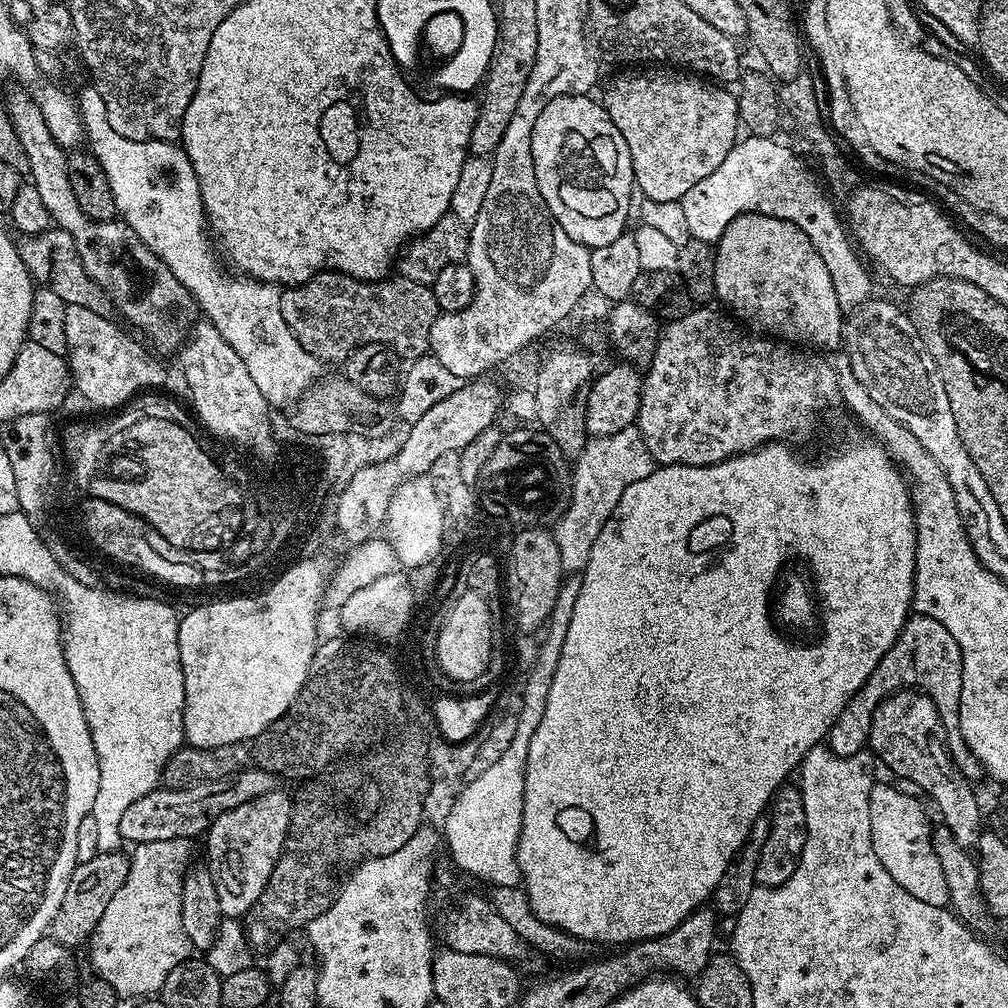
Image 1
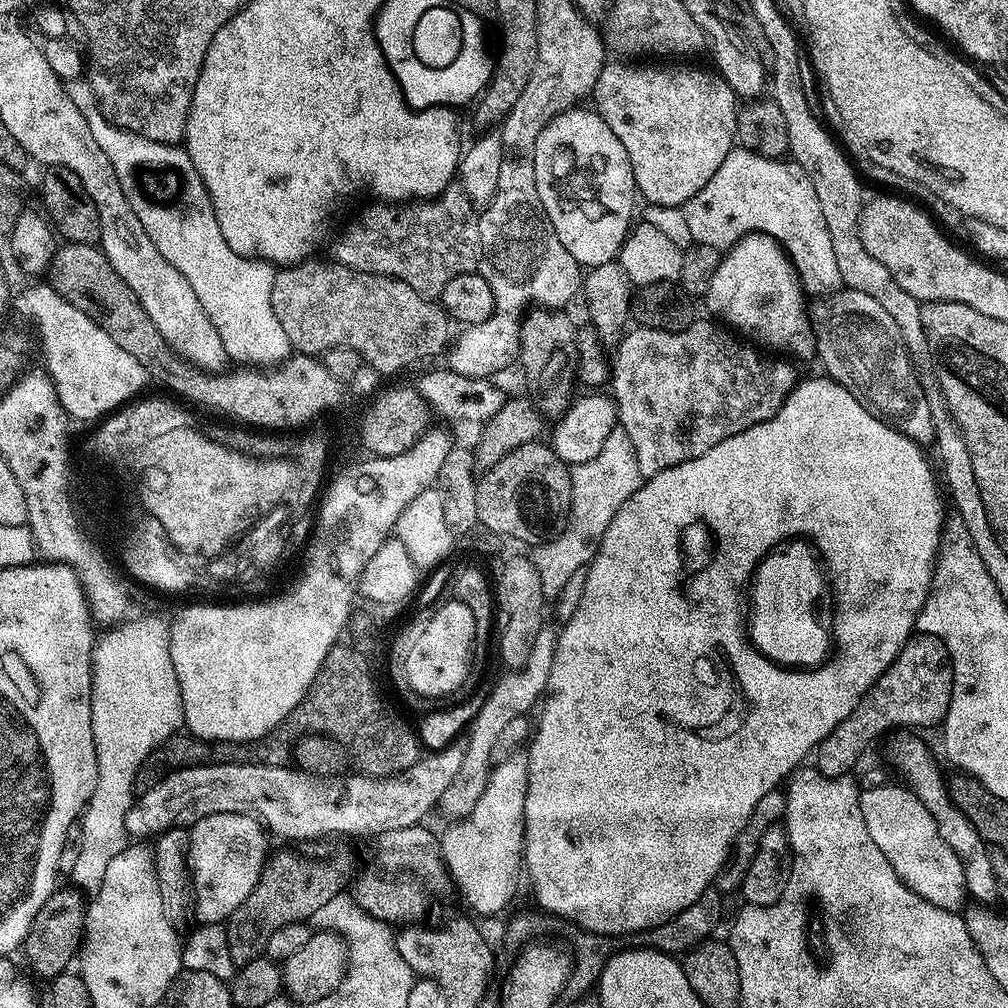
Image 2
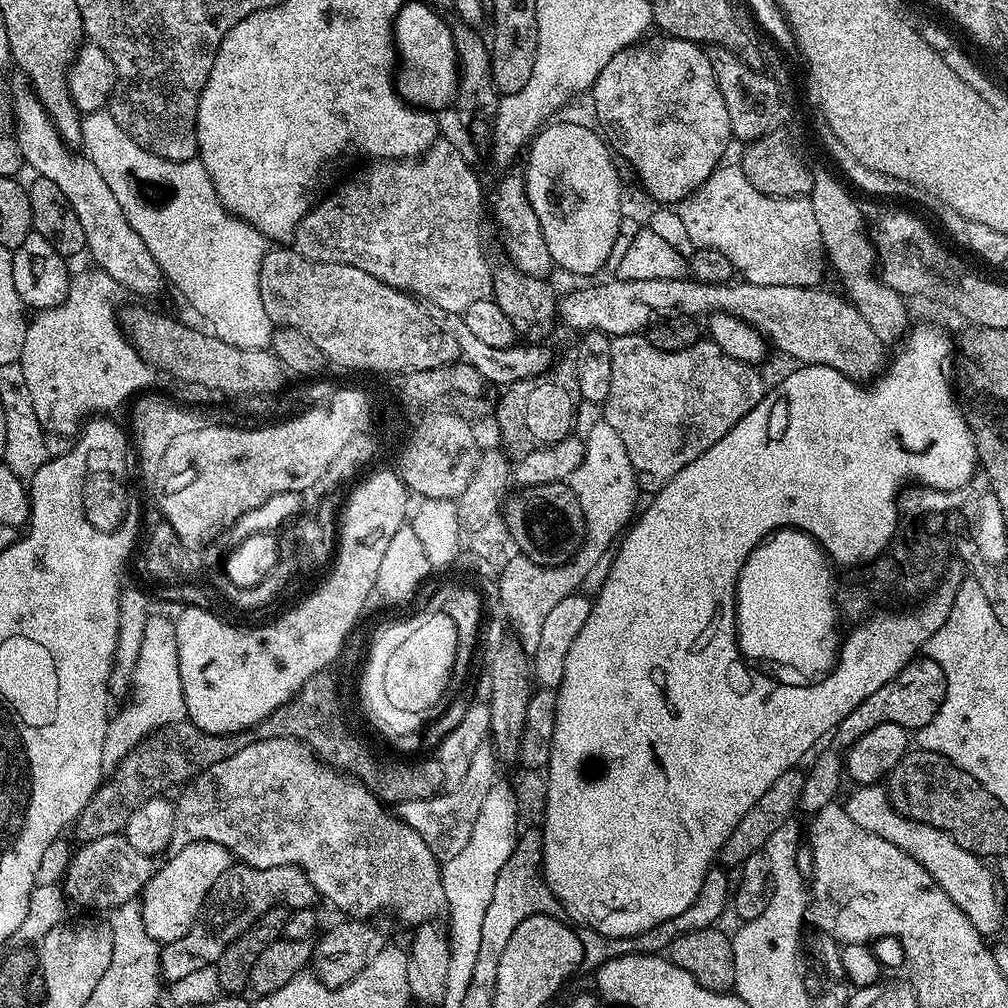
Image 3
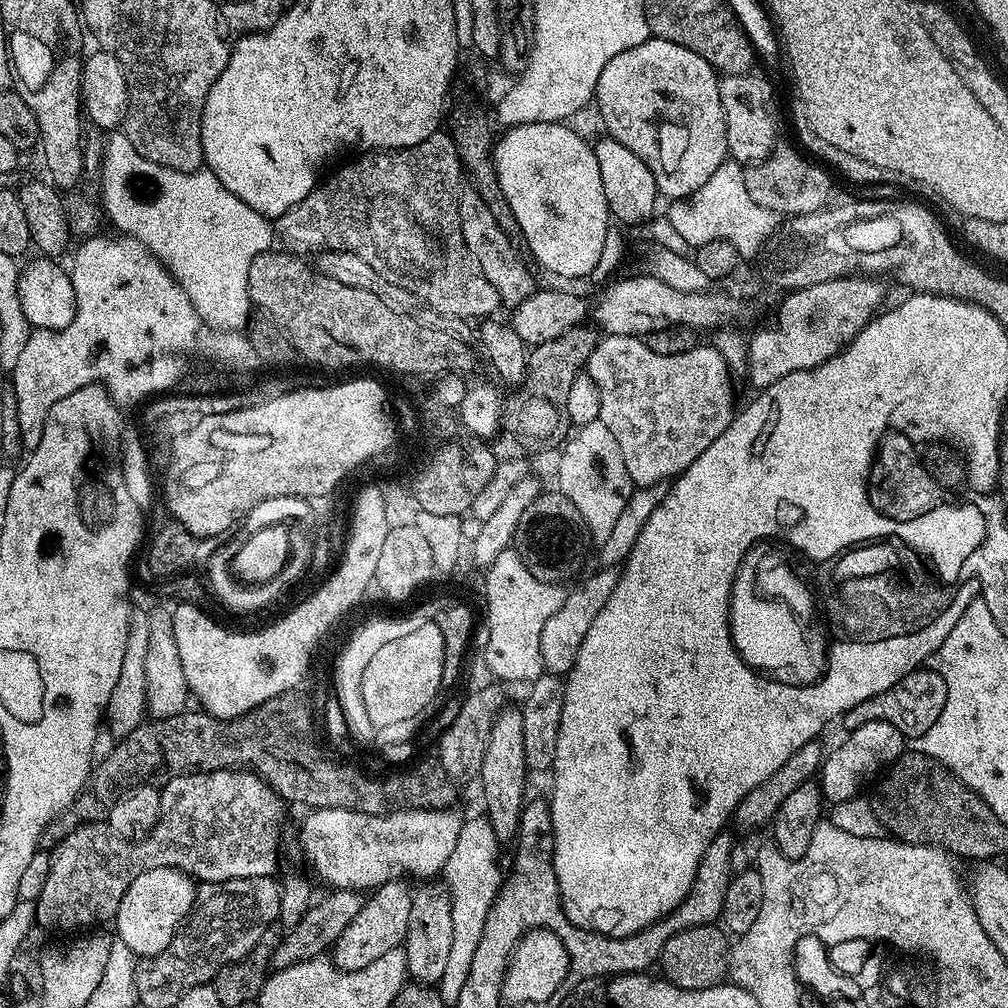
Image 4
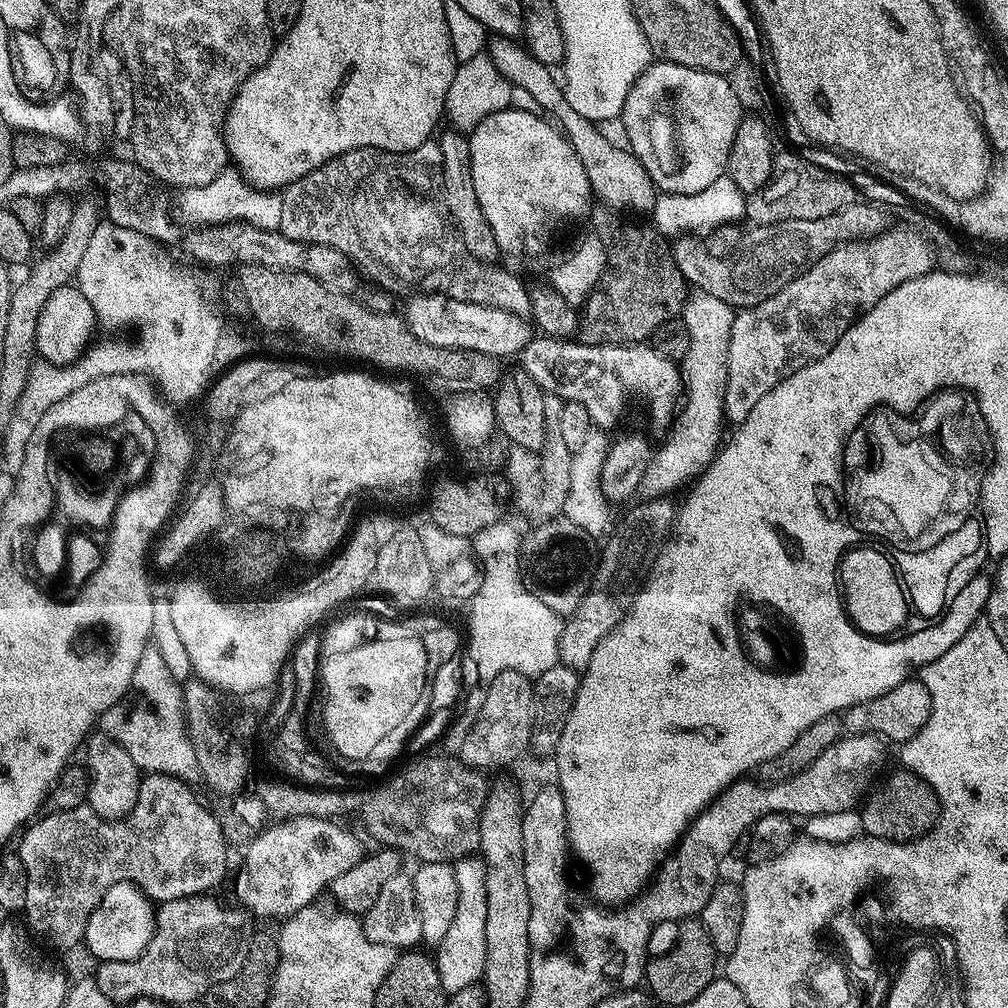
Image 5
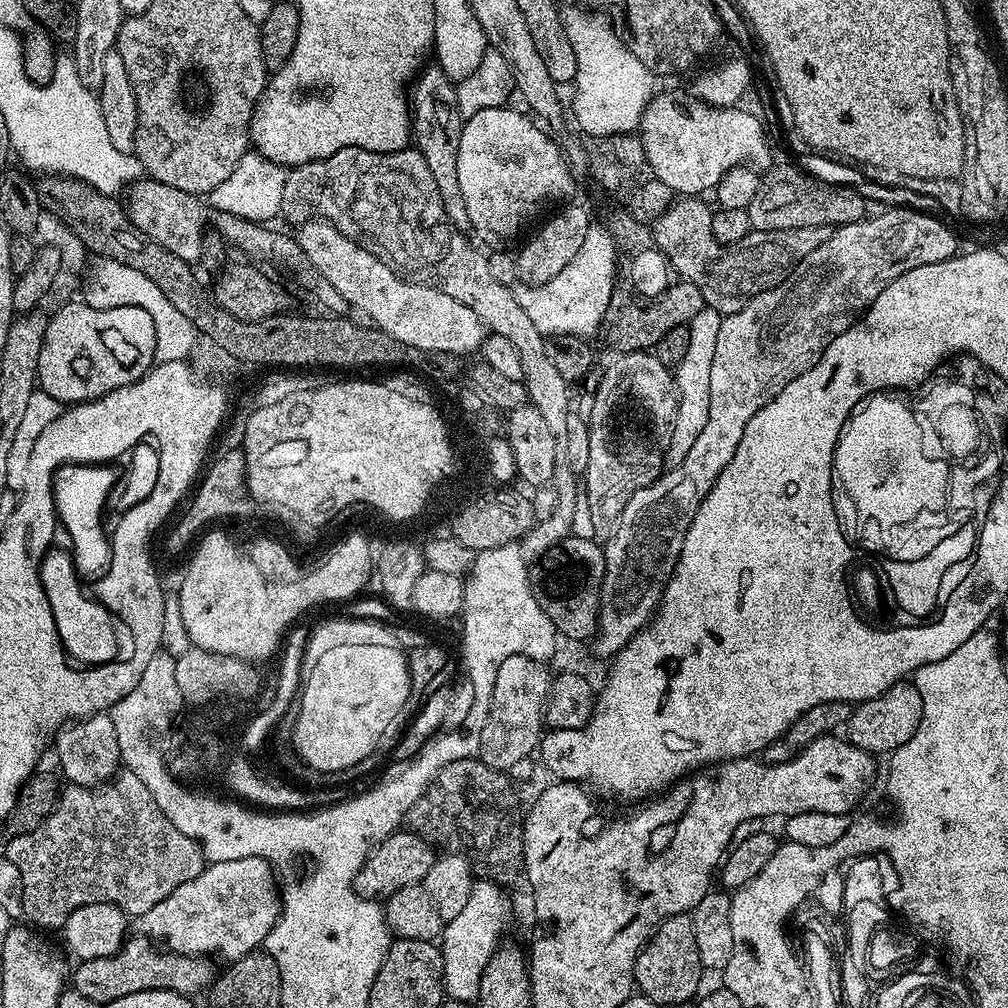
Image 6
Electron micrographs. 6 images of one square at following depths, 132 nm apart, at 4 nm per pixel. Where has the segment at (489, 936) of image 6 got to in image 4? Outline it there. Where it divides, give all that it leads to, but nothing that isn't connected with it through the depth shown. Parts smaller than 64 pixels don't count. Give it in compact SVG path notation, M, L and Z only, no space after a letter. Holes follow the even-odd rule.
M483 815L476 816L472 821L461 823L460 841L454 845L454 854L446 862L442 873L443 883L447 884L452 894L452 913L454 914L454 946L450 959L446 965L446 974L442 981L442 995L445 1000L455 1002L462 986L466 983L466 974L470 962L474 959L476 944L482 942L482 930L486 927L485 918L490 914L492 904L496 901L496 895L500 893L502 881L500 881L500 864L496 859L500 856L501 841L496 839L492 828L486 823Z

